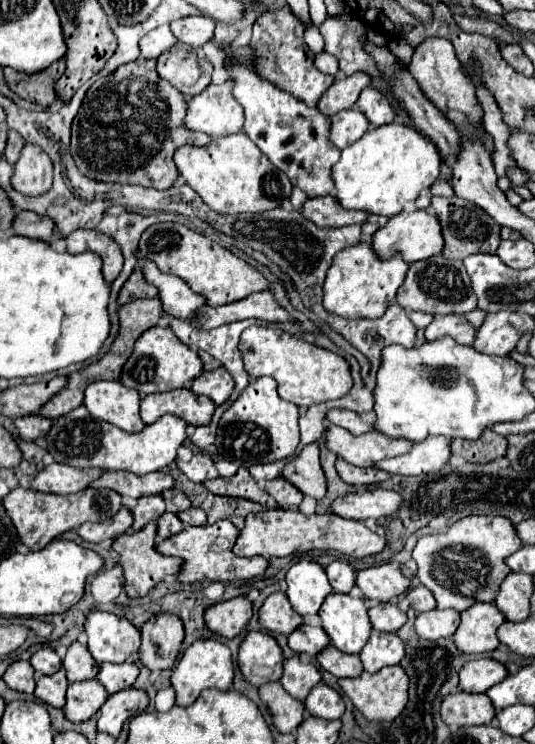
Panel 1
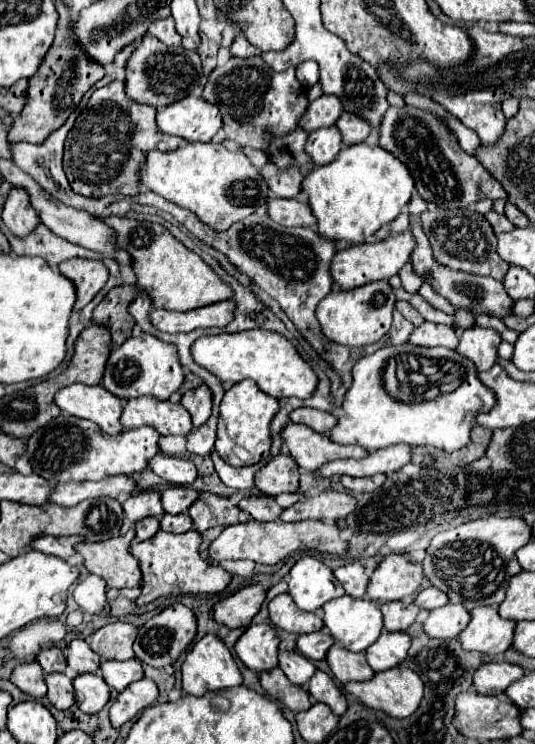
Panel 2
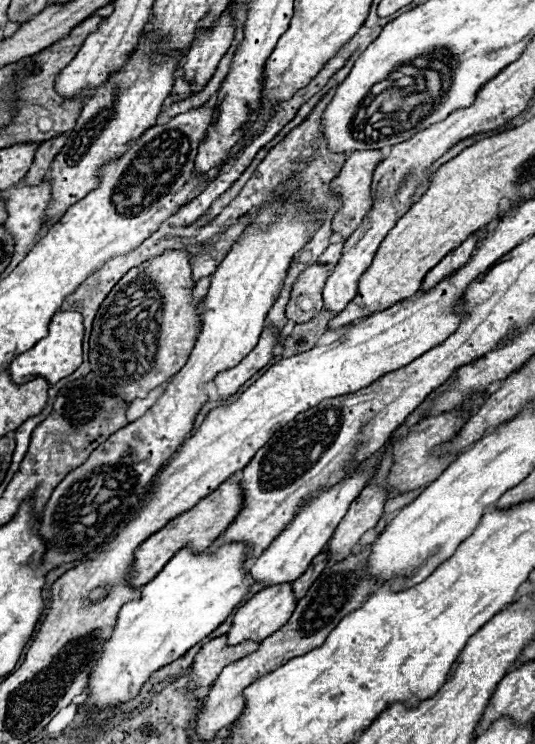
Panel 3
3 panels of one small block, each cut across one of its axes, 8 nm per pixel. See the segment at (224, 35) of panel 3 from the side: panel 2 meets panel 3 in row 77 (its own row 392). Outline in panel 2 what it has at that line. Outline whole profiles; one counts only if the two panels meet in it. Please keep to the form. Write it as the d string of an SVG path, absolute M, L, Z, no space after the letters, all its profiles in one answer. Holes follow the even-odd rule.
M198 386L194 390L184 392L180 404L192 414L192 424L194 428L202 426L208 418L210 418L210 410L212 410L212 392L208 390L208 386Z

